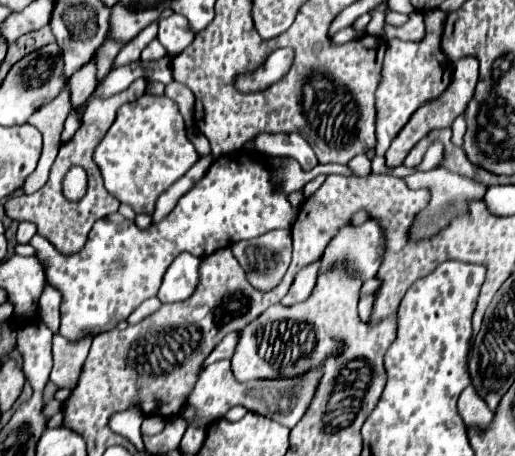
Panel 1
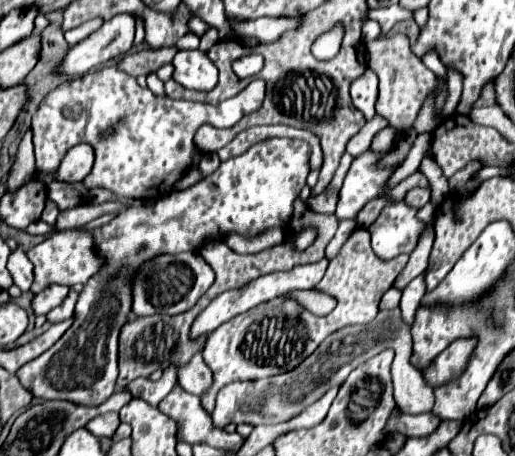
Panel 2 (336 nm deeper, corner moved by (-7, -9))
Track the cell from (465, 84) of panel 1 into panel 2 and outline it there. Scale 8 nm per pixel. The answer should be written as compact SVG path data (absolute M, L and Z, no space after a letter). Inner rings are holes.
M415 187L415 189L407 191L405 201L407 201L407 205L421 209L423 205L427 205L427 203L429 203L429 191L427 191L425 187Z

